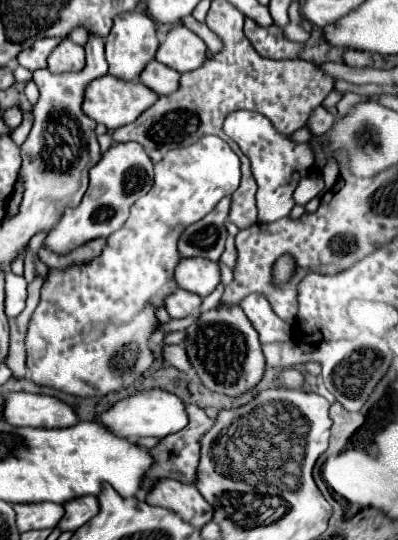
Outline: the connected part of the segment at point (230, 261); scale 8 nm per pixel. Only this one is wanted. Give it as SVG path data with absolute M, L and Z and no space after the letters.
M233 236L227 238L227 246L225 246L225 252L223 252L223 256L221 256L221 262L223 262L225 266L229 266L231 270L235 270L235 266L237 266L237 248L235 248L235 244L233 244Z

